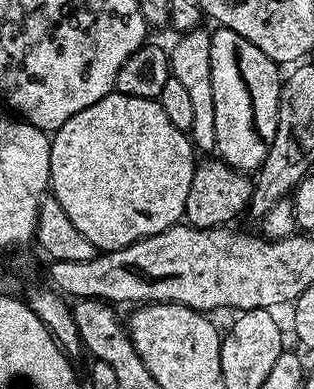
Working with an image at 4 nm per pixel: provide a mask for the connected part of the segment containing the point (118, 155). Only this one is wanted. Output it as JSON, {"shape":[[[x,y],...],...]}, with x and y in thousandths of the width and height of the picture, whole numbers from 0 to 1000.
{"shape":[[[379,237],[344,239],[315,265],[290,265],[252,296],[226,296],[201,326],[166,344],[162,504],[213,542],[213,563],[290,614],[312,645],[389,640],[462,609],[506,604],[586,560],[596,491],[621,432],[621,375],[592,334],[532,306],[510,257],[443,254]]]}

